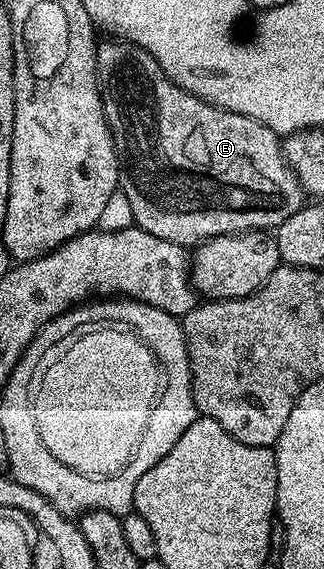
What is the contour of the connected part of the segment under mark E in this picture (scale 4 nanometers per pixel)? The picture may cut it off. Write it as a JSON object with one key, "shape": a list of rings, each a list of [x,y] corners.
{"shape":[[[124,39],[102,40],[97,47],[97,82],[101,85],[101,98],[103,99],[103,111],[109,124],[109,130],[115,143],[117,162],[121,168],[119,182],[120,192],[127,195],[127,203],[131,203],[133,220],[136,228],[147,231],[151,235],[159,235],[159,239],[167,239],[167,243],[175,243],[186,247],[196,247],[202,241],[209,241],[213,237],[222,237],[228,233],[251,233],[254,231],[273,231],[281,225],[295,211],[299,211],[306,204],[307,194],[302,189],[293,169],[285,162],[283,141],[278,134],[271,132],[263,123],[251,119],[247,115],[232,113],[226,109],[215,107],[207,103],[202,97],[196,97],[183,87],[179,87],[169,76],[155,63],[155,59],[147,51],[143,51],[137,45],[132,45]]]}

